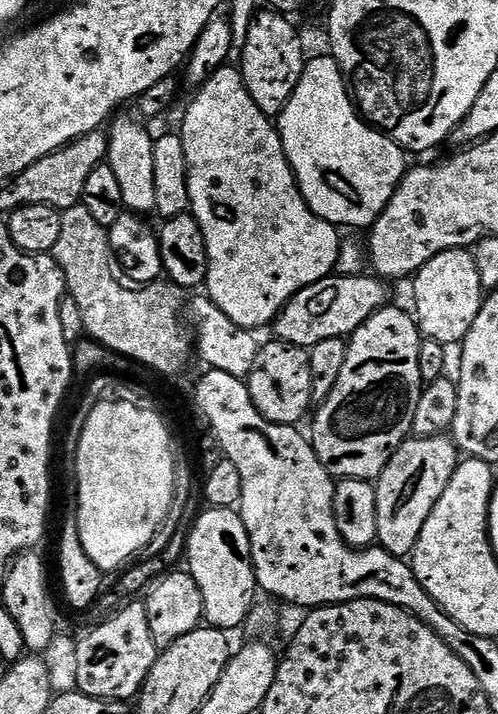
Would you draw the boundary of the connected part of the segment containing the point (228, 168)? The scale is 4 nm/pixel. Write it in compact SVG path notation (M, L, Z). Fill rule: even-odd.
M221 66L195 89L196 97L188 104L188 109L184 112L184 121L180 124L178 135L182 142L184 151L184 167L188 181L188 208L190 215L196 220L197 227L200 228L201 238L204 240L204 254L206 257L206 292L207 299L230 318L240 328L257 330L263 324L271 325L284 309L286 304L292 301L297 292L301 292L306 286L314 282L324 280L327 276L333 275L337 267L337 258L342 247L342 239L338 233L337 225L319 220L318 217L308 209L308 204L300 195L300 189L296 186L296 175L292 172L288 160L284 157L284 147L280 144L279 131L274 127L273 121L264 113L258 110L258 106L250 98L250 94L244 85L244 78L235 67Z

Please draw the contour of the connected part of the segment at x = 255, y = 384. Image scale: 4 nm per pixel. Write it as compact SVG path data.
M271 342L259 349L252 363L252 367L246 373L246 387L250 398L251 405L260 413L264 419L272 424L287 424L289 426L299 425L299 420L303 418L304 411L308 408L308 395L312 392L310 384L311 373L308 369L307 361L302 357L301 349L293 348L283 342Z

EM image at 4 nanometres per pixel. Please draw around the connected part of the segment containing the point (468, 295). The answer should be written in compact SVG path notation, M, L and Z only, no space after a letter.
M455 248L430 258L411 277L410 283L412 300L416 303L414 319L419 335L424 340L436 340L445 346L463 341L482 303L480 279L471 251Z

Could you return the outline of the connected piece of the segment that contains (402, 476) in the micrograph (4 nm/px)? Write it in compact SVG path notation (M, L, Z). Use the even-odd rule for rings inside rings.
M443 435L408 438L393 451L388 464L374 484L376 493L376 539L379 547L391 556L407 557L434 502L442 494L446 482L458 463L458 450Z

